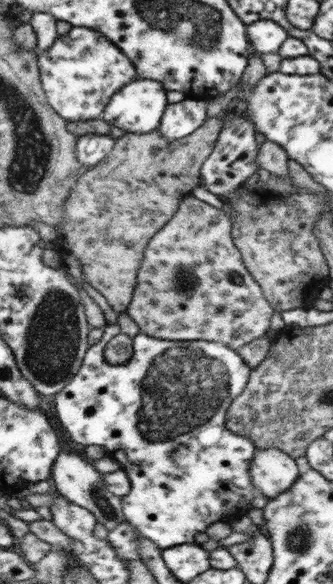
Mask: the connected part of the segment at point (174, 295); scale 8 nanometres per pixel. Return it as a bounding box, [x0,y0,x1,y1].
[124,193,275,350]

